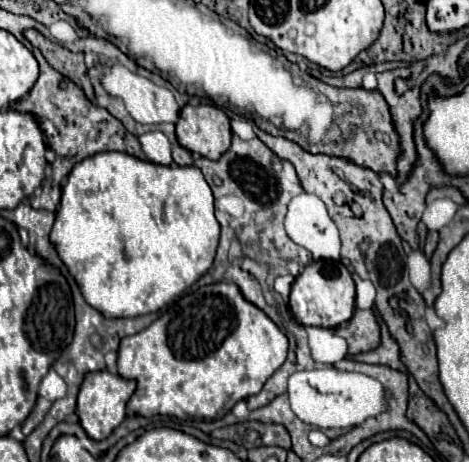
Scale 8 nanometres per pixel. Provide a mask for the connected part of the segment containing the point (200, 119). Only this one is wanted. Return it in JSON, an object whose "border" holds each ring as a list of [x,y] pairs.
{"border":[[[185,105],[177,121],[177,141],[183,149],[207,159],[219,159],[231,145],[229,117],[215,105]]]}

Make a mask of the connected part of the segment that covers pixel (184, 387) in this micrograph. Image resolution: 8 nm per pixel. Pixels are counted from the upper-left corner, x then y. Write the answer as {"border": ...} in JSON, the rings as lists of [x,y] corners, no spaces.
{"border":[[[221,281],[181,295],[149,327],[123,337],[117,367],[119,375],[137,381],[137,389],[127,403],[129,411],[143,417],[173,415],[179,419],[215,419],[227,413],[237,401],[259,393],[263,383],[283,365],[287,349],[289,341],[285,333],[257,305],[247,301],[235,283]]]}

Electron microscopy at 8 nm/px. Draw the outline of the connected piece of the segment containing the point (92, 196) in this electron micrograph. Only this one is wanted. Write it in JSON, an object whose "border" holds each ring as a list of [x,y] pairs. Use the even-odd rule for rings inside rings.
{"border":[[[105,151],[73,167],[63,187],[51,241],[91,307],[107,319],[139,317],[159,311],[211,267],[219,245],[219,223],[213,215],[213,193],[197,167],[165,167]]]}

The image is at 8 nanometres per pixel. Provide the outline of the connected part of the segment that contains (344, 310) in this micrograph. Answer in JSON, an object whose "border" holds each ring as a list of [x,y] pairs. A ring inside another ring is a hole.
{"border":[[[341,261],[309,263],[303,273],[295,277],[289,297],[289,309],[297,315],[301,325],[313,327],[339,327],[349,321],[355,311],[355,281]]]}

